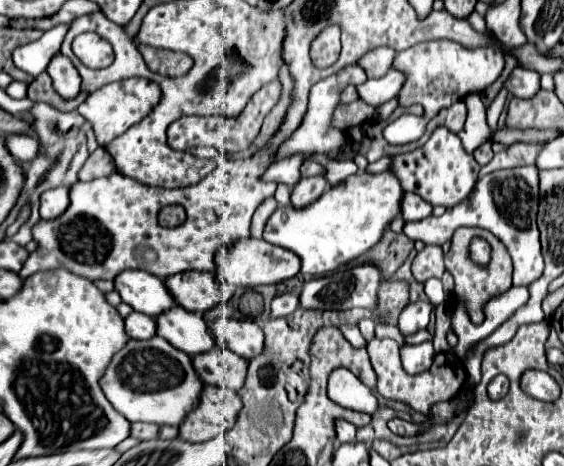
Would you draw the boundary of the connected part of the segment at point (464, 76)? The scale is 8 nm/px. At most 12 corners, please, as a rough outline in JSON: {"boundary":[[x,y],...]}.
{"boundary":[[429,40],[397,52],[399,106],[421,124],[499,78],[495,44]]}

